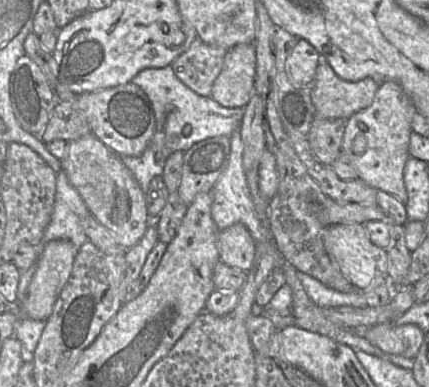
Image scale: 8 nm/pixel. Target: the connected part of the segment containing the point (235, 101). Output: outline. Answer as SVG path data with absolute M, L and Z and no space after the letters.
M254 43L237 44L228 50L223 68L212 86L211 98L226 108L244 108L255 93Z

